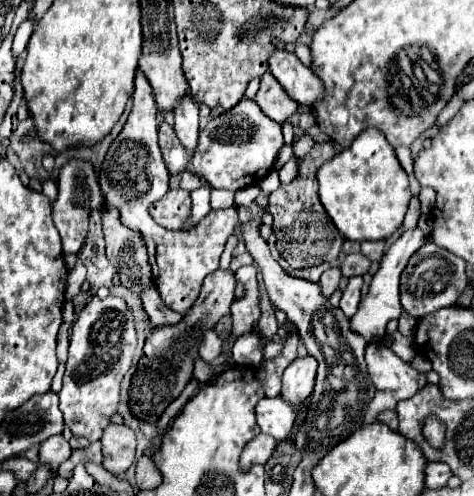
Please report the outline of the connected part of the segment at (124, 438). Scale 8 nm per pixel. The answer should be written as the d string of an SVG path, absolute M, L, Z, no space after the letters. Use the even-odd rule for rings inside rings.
M109 425L101 437L103 467L113 475L125 473L135 461L135 433L125 425Z

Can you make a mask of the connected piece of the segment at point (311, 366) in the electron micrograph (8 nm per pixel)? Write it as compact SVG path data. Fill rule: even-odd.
M309 355L303 359L297 357L283 373L281 397L289 401L293 407L301 405L313 391L315 375L317 375L317 361L313 361L313 357Z

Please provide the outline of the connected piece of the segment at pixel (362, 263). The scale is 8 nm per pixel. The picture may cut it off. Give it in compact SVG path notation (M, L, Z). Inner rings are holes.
M353 253L353 255L347 255L343 259L339 269L345 277L351 277L351 275L365 275L369 265L371 265L371 261L363 253Z

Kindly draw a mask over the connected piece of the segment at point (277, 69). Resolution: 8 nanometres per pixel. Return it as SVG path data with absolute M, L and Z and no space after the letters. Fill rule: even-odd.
M285 49L273 51L269 55L269 71L299 105L313 105L313 101L323 95L321 79L311 71L311 67L305 67L295 53Z

